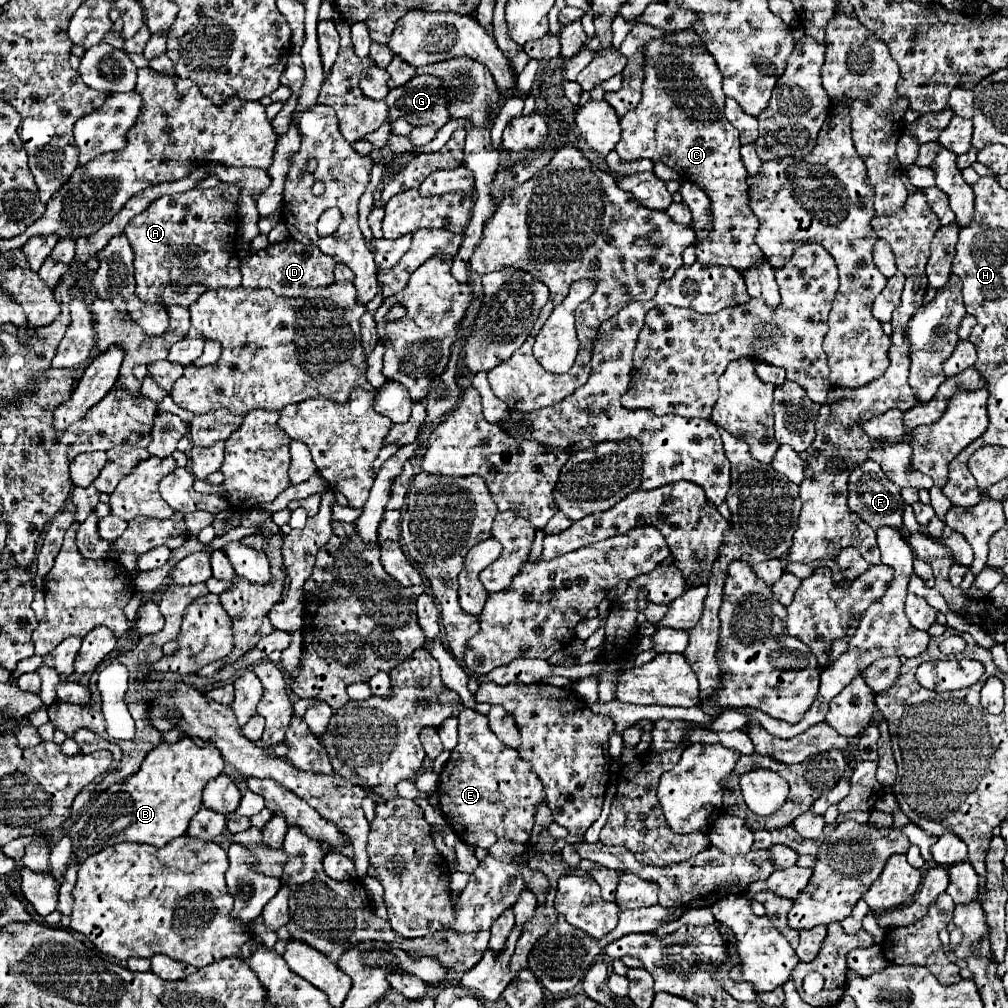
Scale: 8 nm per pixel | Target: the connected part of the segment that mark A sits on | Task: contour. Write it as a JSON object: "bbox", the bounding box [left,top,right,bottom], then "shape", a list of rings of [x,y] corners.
{"bbox":[125,182,241,304],"shape":[[[221,182],[217,188],[161,196],[131,218],[125,234],[135,254],[137,294],[143,302],[161,304],[161,292],[171,282],[177,282],[181,288],[193,282],[205,284],[207,290],[241,286],[241,262],[235,250],[237,200],[239,186]]]}

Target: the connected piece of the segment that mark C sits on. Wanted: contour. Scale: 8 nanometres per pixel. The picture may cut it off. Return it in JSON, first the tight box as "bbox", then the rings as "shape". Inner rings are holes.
{"bbox":[617,40,763,272],"shape":[[[649,40],[645,44],[645,82],[643,92],[645,98],[637,104],[633,114],[625,114],[621,120],[621,140],[617,144],[617,152],[621,160],[639,160],[649,158],[653,162],[665,162],[673,168],[683,180],[691,180],[703,192],[707,192],[711,200],[711,232],[707,238],[695,242],[695,254],[699,264],[707,266],[733,266],[739,272],[751,268],[755,262],[763,258],[763,252],[755,244],[755,234],[759,228],[757,216],[749,208],[747,196],[747,170],[739,156],[739,132],[731,128],[731,122],[723,116],[725,94],[721,88],[721,72],[717,70],[713,58],[701,46],[695,48],[679,48],[669,40]]]}

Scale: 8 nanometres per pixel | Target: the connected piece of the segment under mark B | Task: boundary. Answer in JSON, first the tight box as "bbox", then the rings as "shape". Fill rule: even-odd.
{"bbox":[69,738,223,862],"shape":[[[183,738],[177,744],[159,744],[147,754],[137,774],[129,776],[125,782],[113,784],[79,812],[79,820],[69,830],[75,860],[83,862],[85,856],[97,854],[119,842],[165,846],[173,838],[183,836],[187,824],[201,808],[201,792],[205,784],[219,776],[223,766],[221,752],[213,744],[199,748],[191,738]]]}

